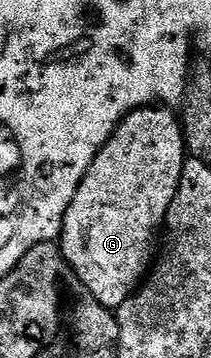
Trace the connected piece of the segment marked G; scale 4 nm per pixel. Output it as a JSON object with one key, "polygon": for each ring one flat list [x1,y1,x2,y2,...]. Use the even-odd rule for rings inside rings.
{"polygon":[[159,104,143,106,123,117,81,180,63,217,61,245,65,260,73,272,77,272,81,284,85,284,85,288,89,288,89,292,93,292,93,296,97,296,105,308,118,311,119,306,125,304,125,300,129,300,146,279,153,262,151,245,155,242,155,233,158,230,160,233,167,221,167,213,181,180,184,161,183,127,176,111]]}

